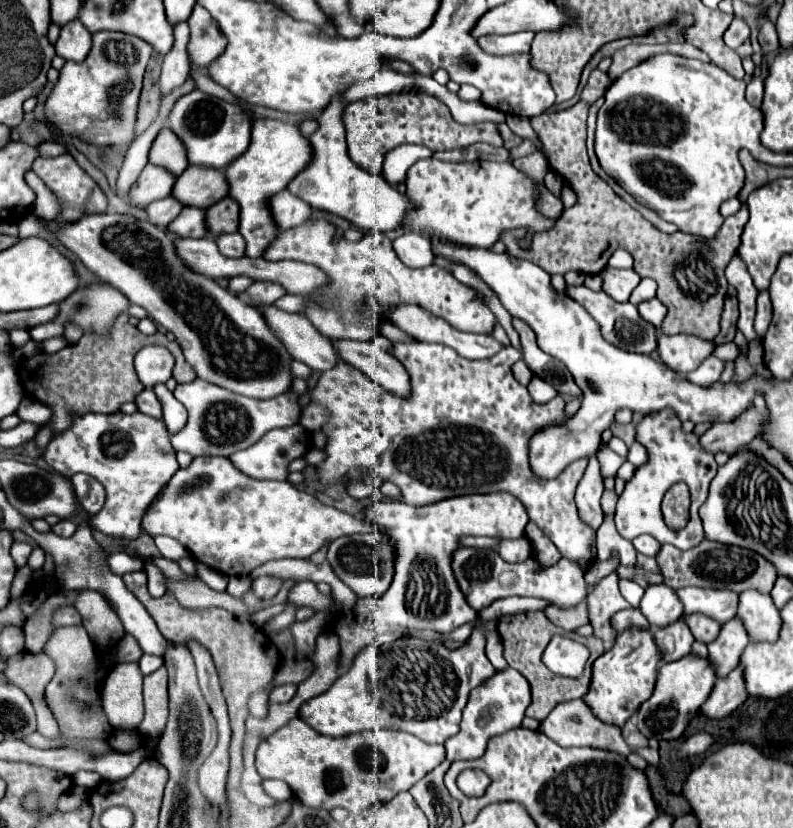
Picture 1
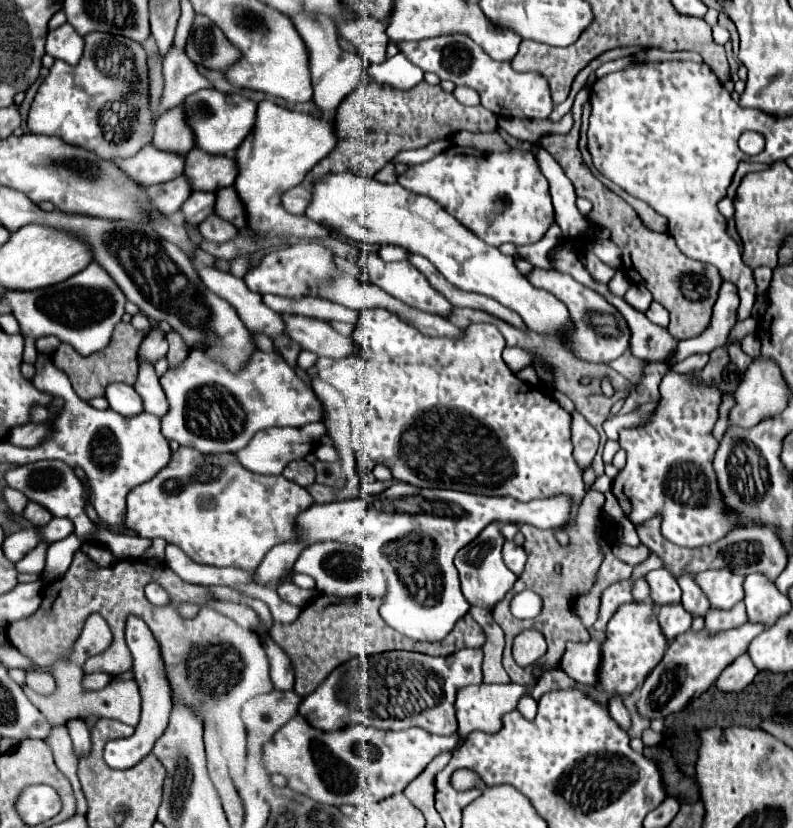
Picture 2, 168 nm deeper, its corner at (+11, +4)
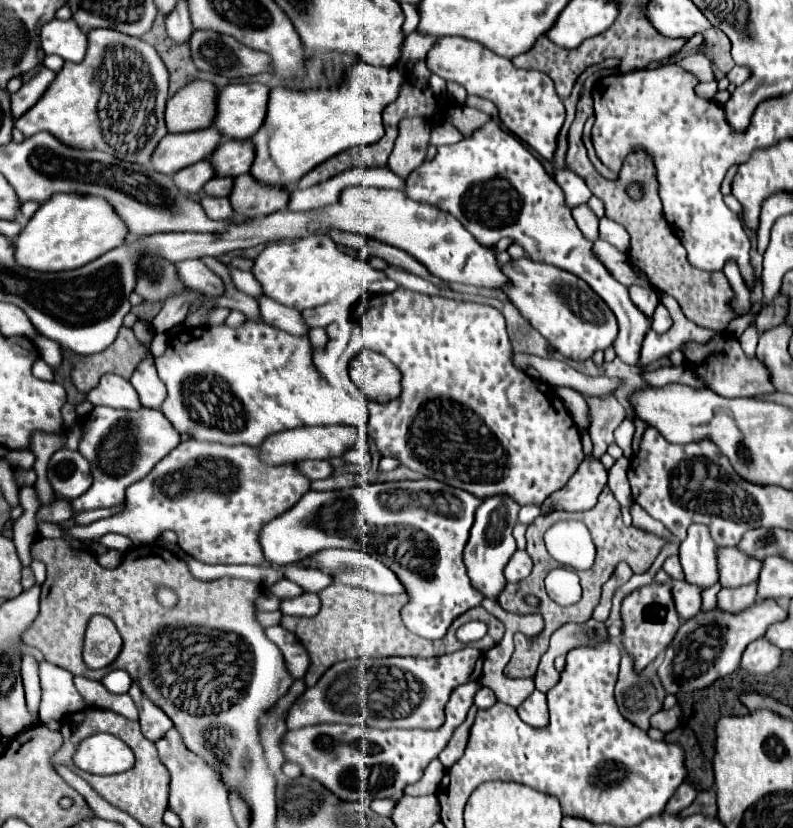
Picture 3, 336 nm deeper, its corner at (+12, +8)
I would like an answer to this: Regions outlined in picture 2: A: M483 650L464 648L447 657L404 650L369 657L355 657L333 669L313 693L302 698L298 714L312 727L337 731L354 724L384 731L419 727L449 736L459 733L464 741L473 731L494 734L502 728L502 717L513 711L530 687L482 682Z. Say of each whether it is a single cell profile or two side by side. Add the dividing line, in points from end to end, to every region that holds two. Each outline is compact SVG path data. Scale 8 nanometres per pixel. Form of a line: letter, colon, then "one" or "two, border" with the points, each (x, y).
A: two, border (482, 683), (467, 685), (456, 693), (454, 711), (457, 731)

